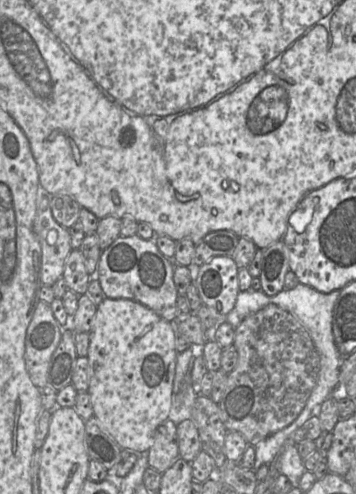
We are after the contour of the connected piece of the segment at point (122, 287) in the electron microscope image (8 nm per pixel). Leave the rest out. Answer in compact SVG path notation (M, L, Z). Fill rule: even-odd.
M137 234L119 236L102 250L94 275L107 298L130 299L153 310L166 321L177 320L178 292L174 284L174 261L166 258L153 239L143 239Z

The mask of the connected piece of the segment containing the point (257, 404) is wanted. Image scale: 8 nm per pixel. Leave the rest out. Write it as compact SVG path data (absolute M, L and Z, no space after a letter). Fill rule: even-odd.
M275 304L246 317L235 329L233 345L238 352L238 363L228 373L225 390L218 403L221 419L229 432L241 433L249 445L255 446L299 416L318 381L320 357L304 324L294 314Z

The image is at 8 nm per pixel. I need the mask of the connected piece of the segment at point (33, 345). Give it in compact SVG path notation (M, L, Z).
M37 302L25 339L25 365L37 388L48 385L51 357L61 340L63 328L54 318L50 304Z

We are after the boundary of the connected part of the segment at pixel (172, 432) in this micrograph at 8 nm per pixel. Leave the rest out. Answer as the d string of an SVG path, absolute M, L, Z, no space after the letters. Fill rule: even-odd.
M167 419L158 427L155 441L146 455L149 466L160 473L164 473L180 458L177 424L173 420Z

